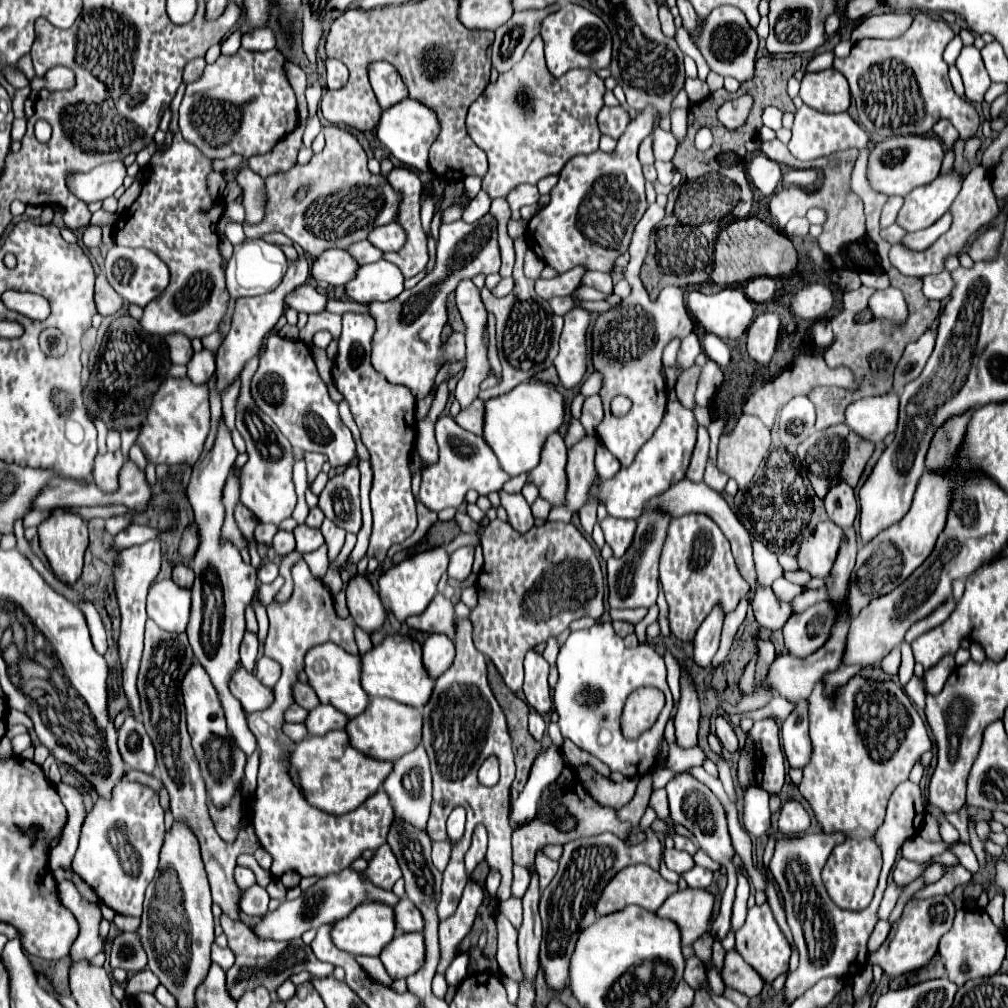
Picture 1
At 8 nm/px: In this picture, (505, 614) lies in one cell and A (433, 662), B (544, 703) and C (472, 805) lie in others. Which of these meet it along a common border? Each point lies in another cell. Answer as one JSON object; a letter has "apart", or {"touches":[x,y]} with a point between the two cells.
{"A":"apart","B":{"touches":[522,669]},"C":{"touches":[473,640]}}

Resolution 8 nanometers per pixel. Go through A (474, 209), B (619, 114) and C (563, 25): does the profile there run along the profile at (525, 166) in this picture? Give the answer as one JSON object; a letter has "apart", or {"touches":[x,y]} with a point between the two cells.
{"A":{"touches":[487,193]},"B":{"touches":[597,121]},"C":{"touches":[566,71]}}

